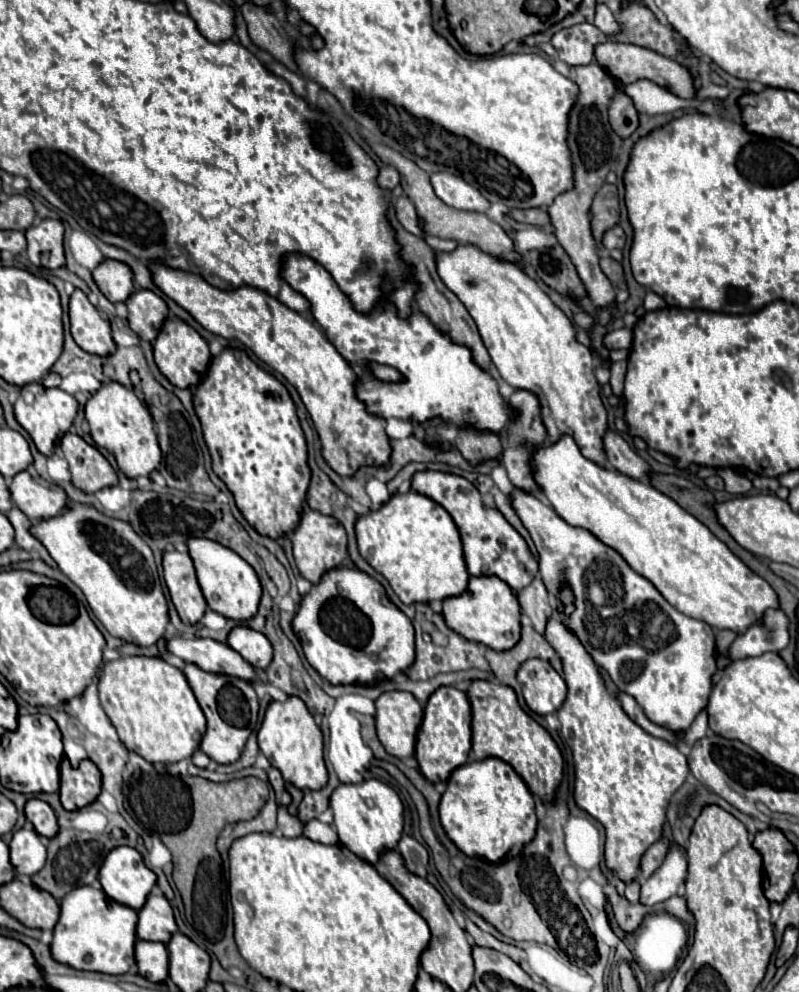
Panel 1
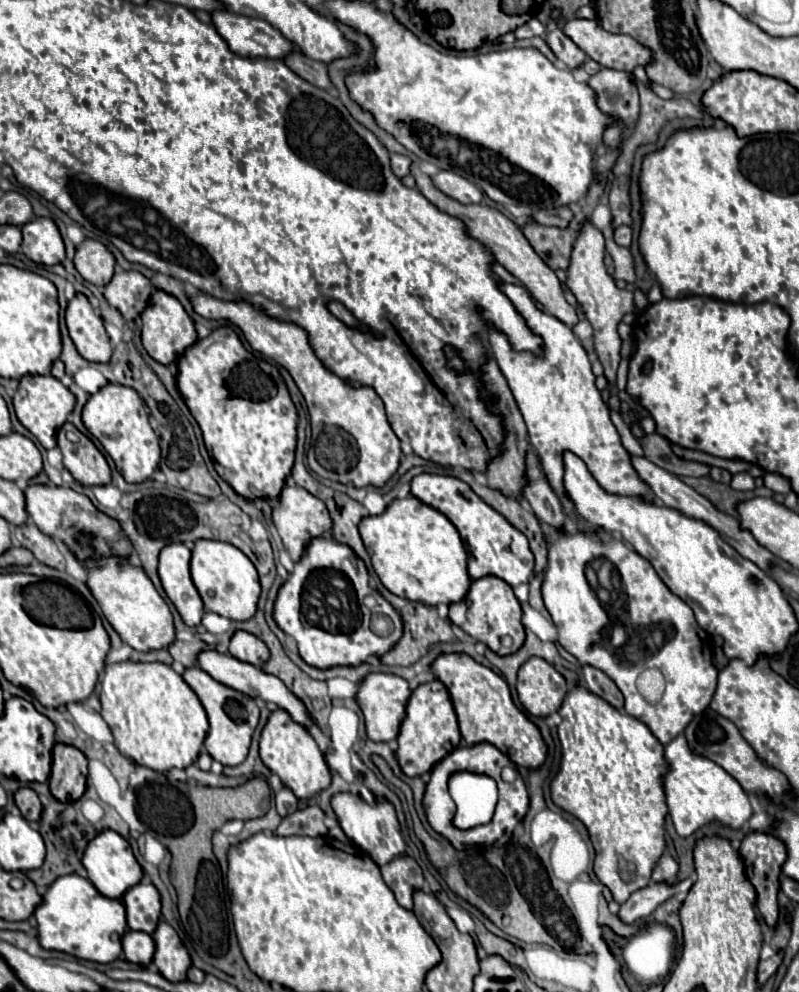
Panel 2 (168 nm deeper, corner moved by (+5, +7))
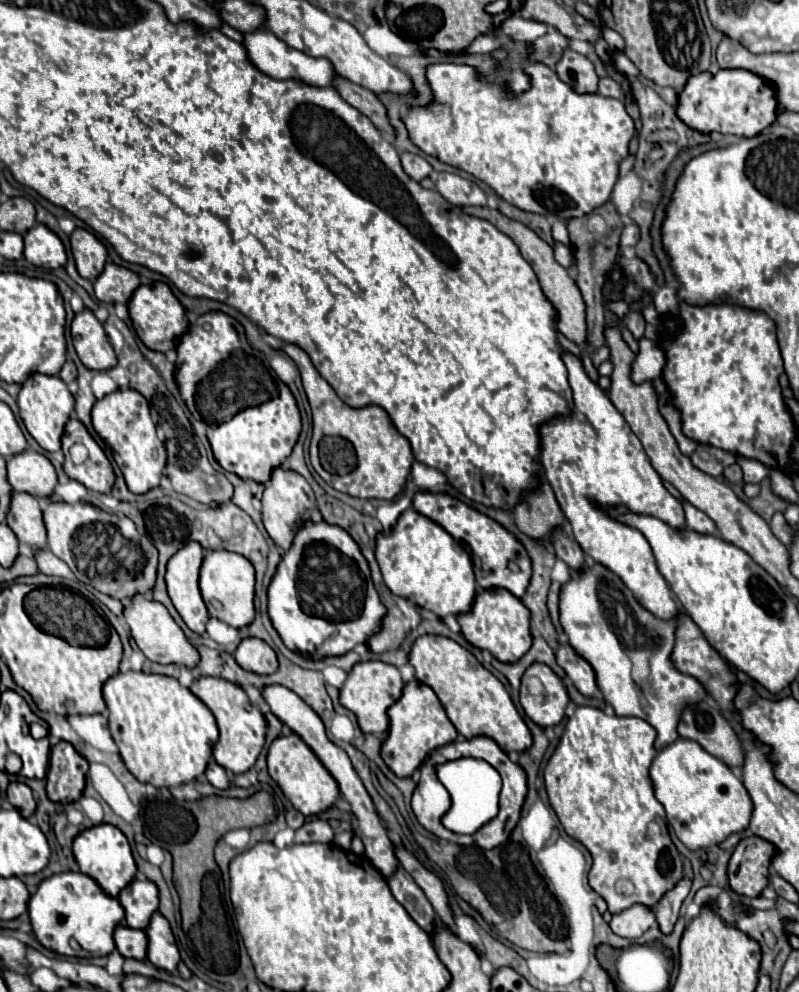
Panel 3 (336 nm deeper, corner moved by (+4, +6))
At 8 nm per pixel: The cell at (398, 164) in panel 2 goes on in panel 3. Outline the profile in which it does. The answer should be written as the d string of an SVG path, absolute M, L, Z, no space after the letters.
M403 152L403 154L401 154L401 164L403 164L403 170L405 170L413 180L417 180L417 182L421 182L423 178L427 178L427 176L433 174L433 166L431 166L425 158L421 158L421 156L417 156L417 154Z

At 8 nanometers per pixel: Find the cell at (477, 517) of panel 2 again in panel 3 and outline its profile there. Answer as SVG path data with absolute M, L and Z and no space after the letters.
M417 492L413 498L413 508L439 524L443 530L447 530L457 542L461 542L473 560L473 570L477 584L481 588L505 588L513 596L521 598L527 590L527 584L531 580L531 560L525 552L525 548L515 540L511 532L507 532L501 524L495 524L489 516L469 508L457 498L451 498L447 494L431 494L431 492Z

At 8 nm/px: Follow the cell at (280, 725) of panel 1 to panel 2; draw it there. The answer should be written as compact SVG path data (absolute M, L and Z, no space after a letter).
M276 709L270 713L262 735L260 735L260 757L264 765L274 771L286 787L294 791L298 799L308 799L322 789L330 785L330 769L324 761L324 755L314 741L314 737L308 733L308 729L300 723L296 723L286 711Z

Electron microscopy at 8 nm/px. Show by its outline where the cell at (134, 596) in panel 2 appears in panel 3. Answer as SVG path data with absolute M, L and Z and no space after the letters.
M135 594L127 604L125 604L125 622L131 628L131 634L137 642L137 646L141 648L141 652L159 664L179 664L185 668L195 668L199 664L199 652L195 650L195 646L187 640L187 636L183 634L183 630L175 624L175 620L171 618L171 614L167 612L167 608L153 600L153 598L145 598L143 594Z

